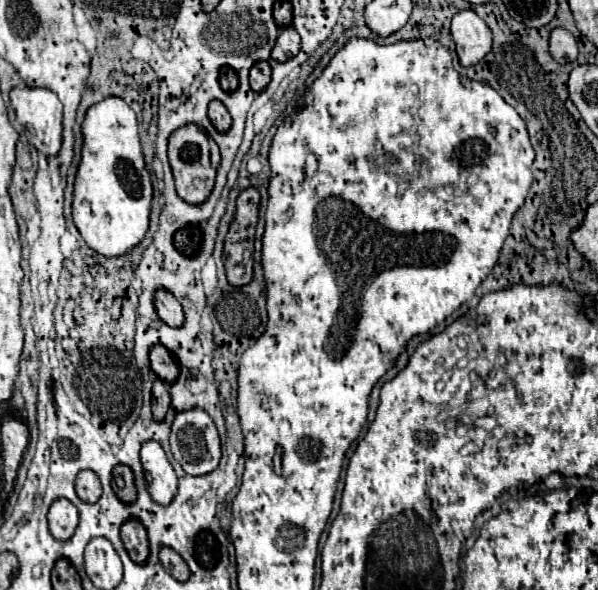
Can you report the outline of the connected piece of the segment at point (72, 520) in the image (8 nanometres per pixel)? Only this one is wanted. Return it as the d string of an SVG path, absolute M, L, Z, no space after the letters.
M56 499L52 505L50 505L50 511L48 511L48 527L50 527L50 533L64 541L64 539L70 539L76 531L76 523L78 523L78 511L76 507L68 501L68 499Z

